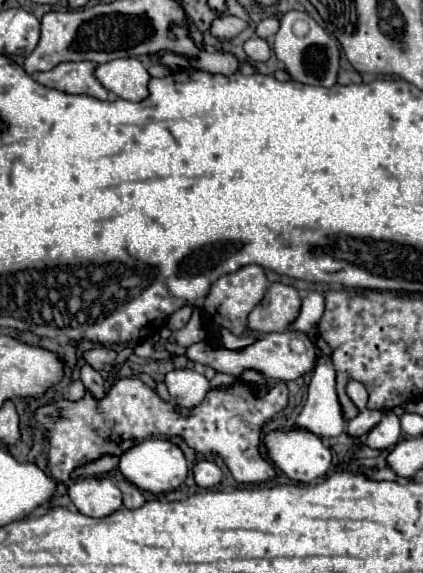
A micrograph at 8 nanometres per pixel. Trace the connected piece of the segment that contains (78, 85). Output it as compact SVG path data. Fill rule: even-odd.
M91 61L59 63L51 71L39 71L35 79L45 87L55 87L63 93L107 99L107 89L103 89L103 85L95 79L95 65Z

